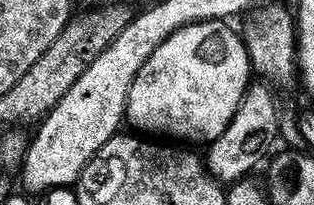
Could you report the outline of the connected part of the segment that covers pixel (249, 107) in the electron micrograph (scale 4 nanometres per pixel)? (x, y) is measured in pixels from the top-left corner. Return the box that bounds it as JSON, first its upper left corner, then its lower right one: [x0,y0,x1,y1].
[206,82,279,186]

